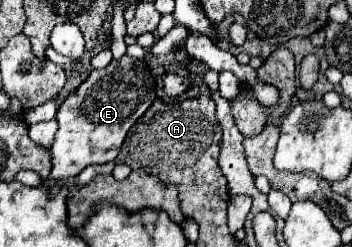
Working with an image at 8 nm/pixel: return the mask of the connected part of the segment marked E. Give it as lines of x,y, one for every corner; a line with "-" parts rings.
129,54
121,56
119,60
111,60
109,66
101,70
91,70
87,80
81,82
81,86
71,92
63,104
59,106
55,120
59,122
59,130
55,134
55,142
51,148
51,178
73,178
77,176
85,166
89,164
107,164
113,162
121,150
121,144
129,132
129,128
145,114
145,110
155,102
155,78
149,70
149,64
145,58
133,58

